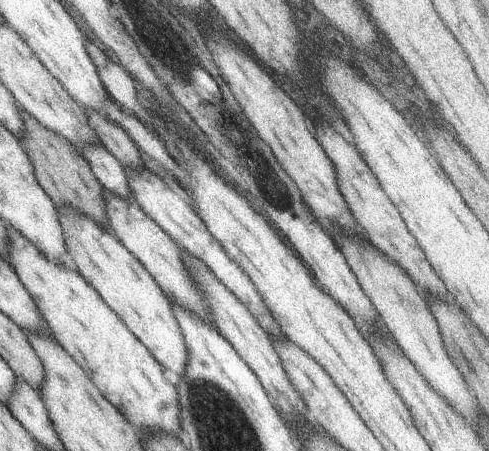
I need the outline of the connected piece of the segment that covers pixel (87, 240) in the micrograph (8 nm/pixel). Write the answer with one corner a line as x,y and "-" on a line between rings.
61,207
58,210
58,219
65,235
65,247
69,251
70,260
74,262
77,272
97,291
103,302
119,317
133,336
145,345
159,365
182,376
189,361
187,343
177,323
177,317
173,313
173,305
153,277
147,273
147,269
117,240
117,237
114,237
111,231
101,229
101,226
89,221
89,217
80,215
74,208

